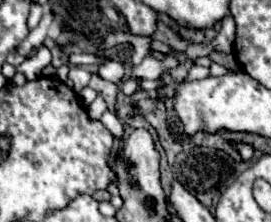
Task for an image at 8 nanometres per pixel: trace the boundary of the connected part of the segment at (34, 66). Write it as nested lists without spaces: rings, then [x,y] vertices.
[[[41,46],[34,56],[27,58],[21,65],[16,67],[16,71],[22,73],[28,81],[42,77],[42,70],[51,63],[52,55],[50,50]]]

